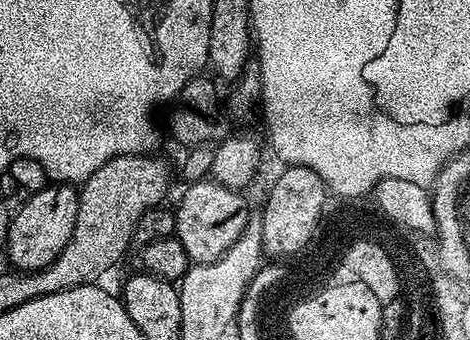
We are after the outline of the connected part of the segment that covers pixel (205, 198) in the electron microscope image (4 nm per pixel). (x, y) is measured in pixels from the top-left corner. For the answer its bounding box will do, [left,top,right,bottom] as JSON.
[175,177,251,263]

